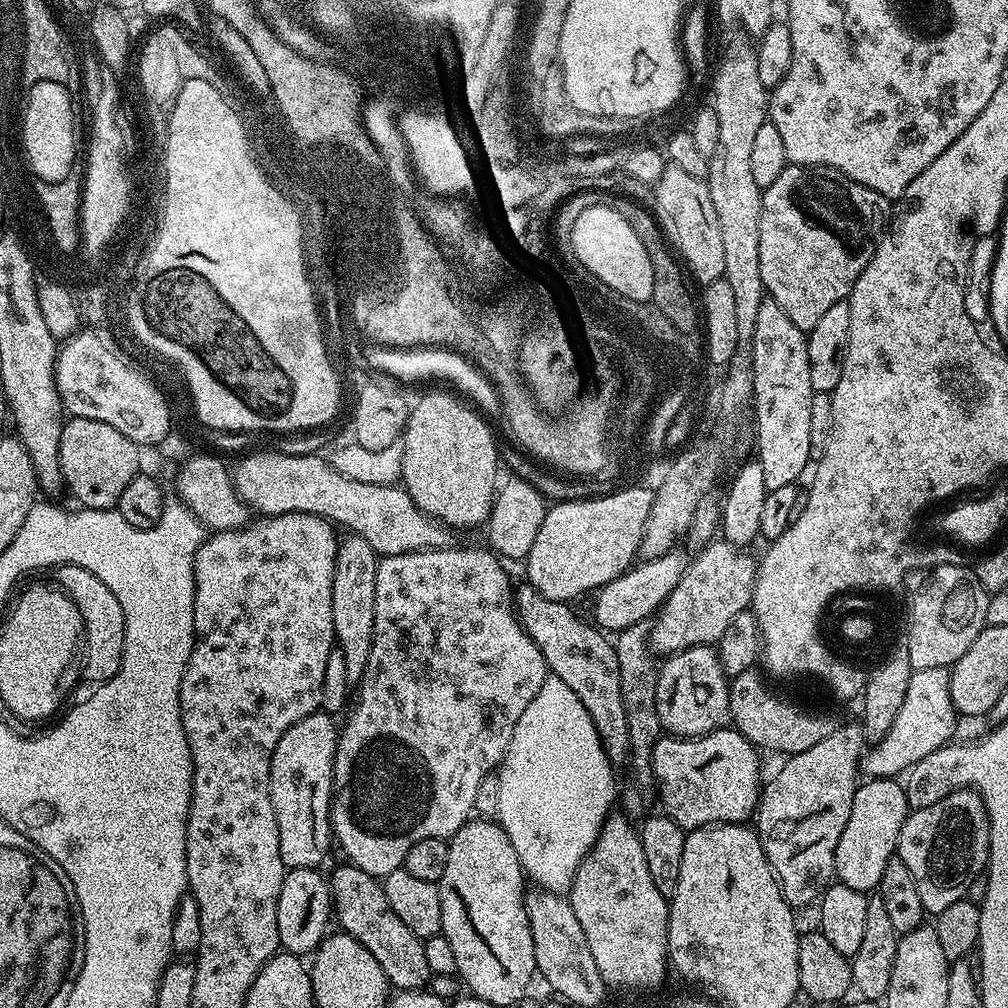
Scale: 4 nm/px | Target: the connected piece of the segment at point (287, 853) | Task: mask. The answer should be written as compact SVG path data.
M321 710L294 722L272 752L270 762L270 794L278 822L278 850L285 869L315 868L328 856L334 837L330 817L332 814L332 767L336 757L338 724Z

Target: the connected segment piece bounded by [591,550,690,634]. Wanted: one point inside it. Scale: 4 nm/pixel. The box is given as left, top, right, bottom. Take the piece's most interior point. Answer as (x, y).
(627, 600)

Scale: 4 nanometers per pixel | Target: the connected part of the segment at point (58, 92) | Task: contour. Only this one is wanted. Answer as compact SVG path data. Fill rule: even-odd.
M67 83L40 84L40 89L33 92L34 100L29 102L26 112L26 150L31 154L35 172L42 178L61 179L70 175L70 170L77 164L72 161L72 137L78 132L76 112L72 109L72 96L68 93Z

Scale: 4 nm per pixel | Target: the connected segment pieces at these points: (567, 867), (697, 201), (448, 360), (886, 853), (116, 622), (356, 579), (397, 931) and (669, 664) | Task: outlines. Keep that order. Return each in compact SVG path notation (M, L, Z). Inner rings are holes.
M548 675L534 702L530 702L522 718L518 718L508 753L498 769L498 823L514 846L520 865L524 867L525 877L531 883L532 880L536 883L533 885L546 892L571 893L574 874L582 858L586 858L594 846L605 820L617 803L618 776L616 780L612 771L614 765L604 753L598 730L594 730L594 722L590 722L590 714L586 714L586 706L582 706L574 690L570 690L562 678Z
M668 166L665 167L659 183L654 186L654 192L656 223L664 233L667 243L686 265L691 279L700 280L701 285L721 279L724 275L722 226L718 226L718 210L714 210L707 183L680 168Z
M367 343L362 350L362 362L370 370L386 374L393 381L442 382L454 386L453 391L470 401L485 417L499 417L500 398L492 381L467 357L455 349L447 348L388 348L380 344Z
M865 779L856 789L850 818L846 818L846 830L842 830L842 838L838 838L835 879L850 886L850 890L865 894L879 889L886 862L897 855L896 843L909 811L904 784L899 779Z
M58 564L54 569L55 587L64 593L78 606L78 614L82 614L84 623L84 639L91 642L86 652L86 660L96 667L96 680L103 682L114 678L122 666L122 650L124 649L124 631L126 618L122 614L122 606L118 606L118 598L102 583L99 578L94 578L90 570L82 570L82 566L73 564ZM92 640L96 640L92 644Z
M344 534L336 546L336 565L332 583L332 617L334 618L335 647L346 666L349 681L359 681L370 662L374 642L374 578L378 557L366 538Z
M341 862L333 870L332 876L330 872L330 887L332 890L335 923L340 923L339 927L345 934L357 940L362 946L366 946L366 950L370 950L370 955L378 961L378 966L382 966L382 974L386 974L389 985L393 989L402 992L415 992L423 989L429 983L430 977L432 976L430 966L426 966L424 941L419 940L398 919L398 914L394 914L394 910L390 910L390 902L386 902L383 883L377 877L358 870L353 864Z
M699 644L669 656L659 665L656 677L656 709L661 729L667 735L687 738L717 732L729 723L729 677L720 665L715 647Z

